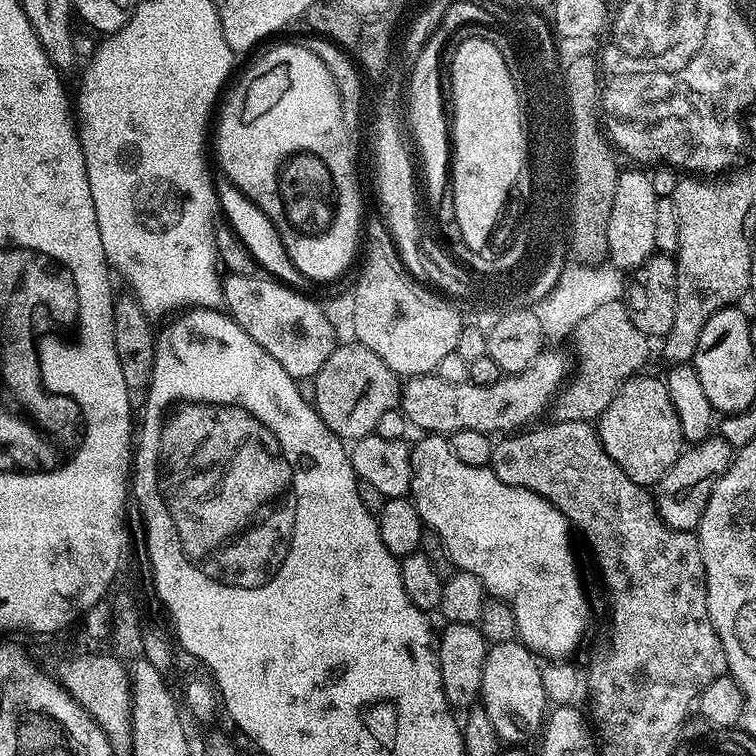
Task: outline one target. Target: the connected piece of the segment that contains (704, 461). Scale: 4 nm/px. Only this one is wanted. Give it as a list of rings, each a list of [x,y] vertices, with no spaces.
[[[718,434],[695,446],[685,447],[678,462],[666,470],[666,474],[654,485],[656,513],[660,521],[675,532],[690,532],[699,529],[700,519],[706,510],[706,502],[722,473],[732,465],[734,449]]]

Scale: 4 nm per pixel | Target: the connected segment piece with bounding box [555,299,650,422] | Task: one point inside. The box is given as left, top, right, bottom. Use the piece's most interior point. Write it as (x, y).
(612, 350)

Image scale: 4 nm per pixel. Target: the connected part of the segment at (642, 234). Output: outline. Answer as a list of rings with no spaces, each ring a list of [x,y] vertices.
[[[644,170],[636,171],[640,172],[621,171],[618,186],[614,190],[614,206],[610,210],[610,222],[606,230],[606,238],[609,239],[609,260],[613,269],[638,269],[657,251],[654,222],[658,197],[654,186],[651,185],[651,175]]]

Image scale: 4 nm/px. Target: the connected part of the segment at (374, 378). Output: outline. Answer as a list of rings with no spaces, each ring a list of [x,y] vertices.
[[[359,342],[351,343],[341,343],[332,351],[330,358],[322,362],[322,370],[316,372],[314,382],[316,413],[326,426],[330,426],[333,434],[345,442],[373,435],[382,414],[399,405],[402,387],[396,373],[378,358],[378,354],[374,354],[374,350]]]

